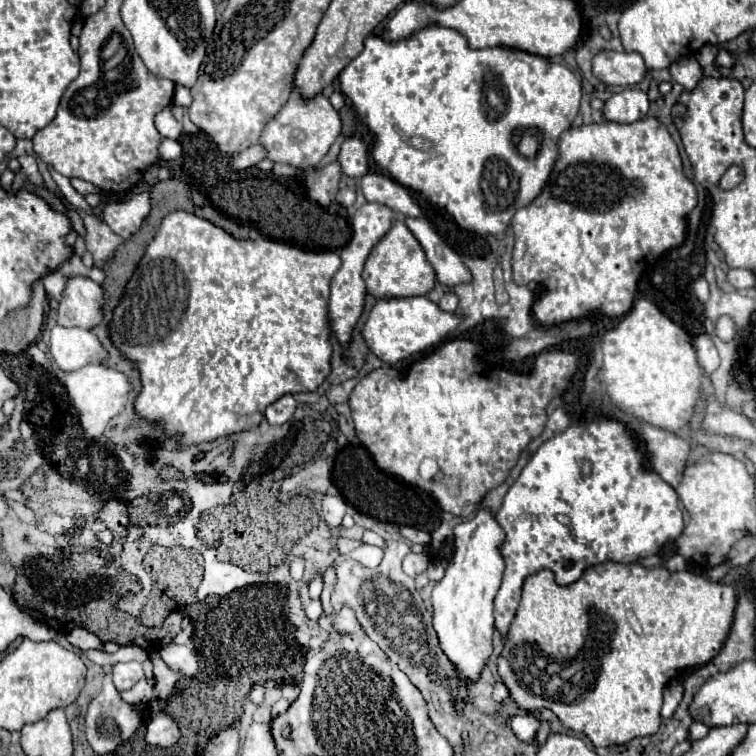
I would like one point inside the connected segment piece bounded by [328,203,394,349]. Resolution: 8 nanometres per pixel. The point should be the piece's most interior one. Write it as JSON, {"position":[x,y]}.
{"position":[372,221]}

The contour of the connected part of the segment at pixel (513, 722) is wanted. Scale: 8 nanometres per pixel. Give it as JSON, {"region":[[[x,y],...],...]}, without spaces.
{"region":[[[520,711],[510,717],[510,729],[516,739],[526,745],[536,745],[536,733],[540,729],[540,719],[532,711]]]}

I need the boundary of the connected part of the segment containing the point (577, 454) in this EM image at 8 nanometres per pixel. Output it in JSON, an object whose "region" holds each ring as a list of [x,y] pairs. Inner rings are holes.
{"region":[[[584,415],[570,423],[566,431],[540,445],[520,477],[508,489],[500,511],[496,513],[496,523],[506,533],[506,539],[500,545],[506,569],[500,591],[494,599],[496,629],[500,631],[502,641],[508,639],[508,629],[514,621],[526,577],[550,569],[556,583],[568,587],[576,583],[588,567],[602,561],[638,563],[644,557],[656,555],[666,541],[674,541],[684,529],[678,493],[658,473],[652,473],[646,467],[640,441],[628,433],[628,427],[622,421],[596,415]],[[562,519],[568,523],[560,523]]]}

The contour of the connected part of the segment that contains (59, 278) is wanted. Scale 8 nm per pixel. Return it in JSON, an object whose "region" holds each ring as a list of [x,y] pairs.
{"region":[[[52,271],[52,273],[49,273],[42,279],[42,283],[44,283],[44,287],[46,287],[48,297],[60,301],[60,297],[62,297],[62,293],[64,293],[66,277],[61,275],[60,272]]]}

